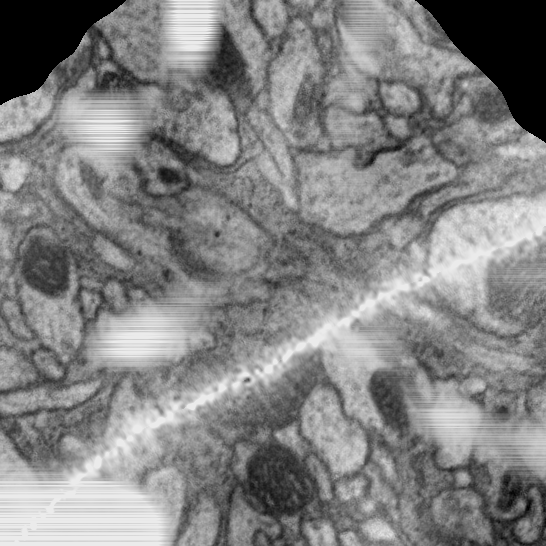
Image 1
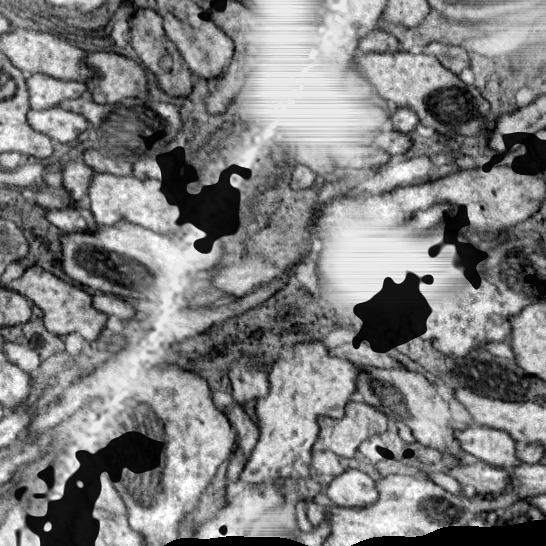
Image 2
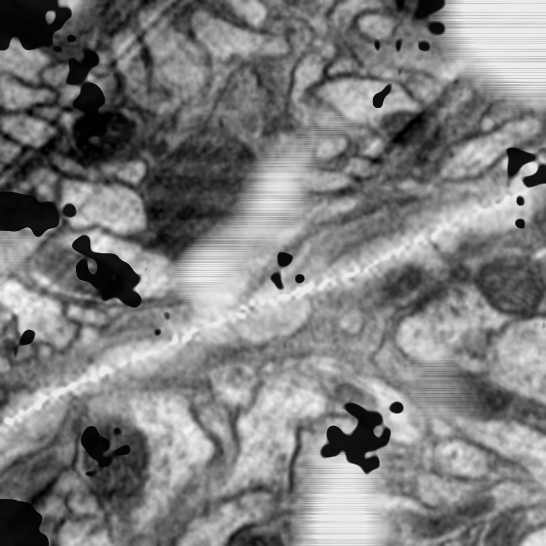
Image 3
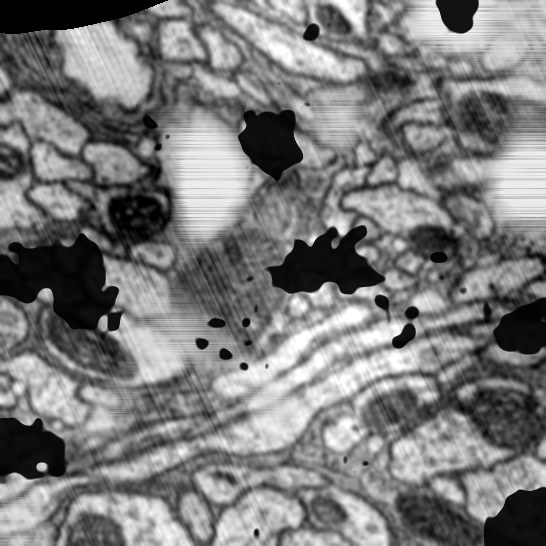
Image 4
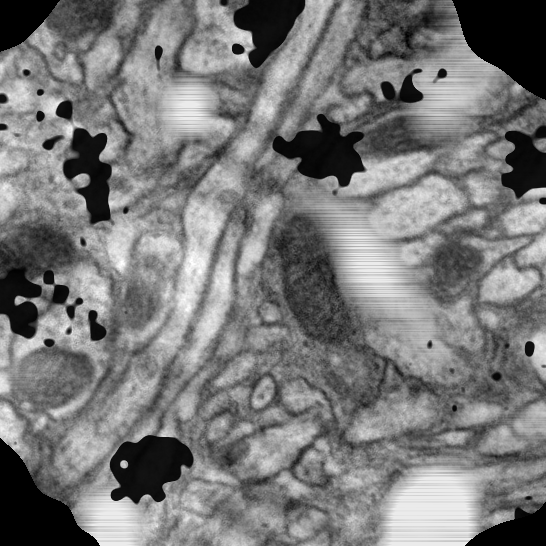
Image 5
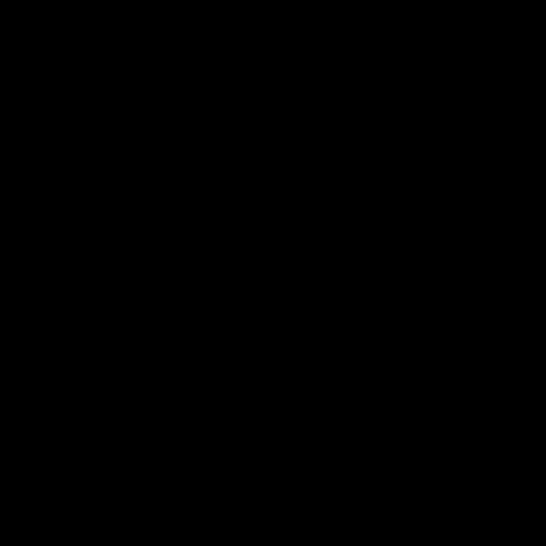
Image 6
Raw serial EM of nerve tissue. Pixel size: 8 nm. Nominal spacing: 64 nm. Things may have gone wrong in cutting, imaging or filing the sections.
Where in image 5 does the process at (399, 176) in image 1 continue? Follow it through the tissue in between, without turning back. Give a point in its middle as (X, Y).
(145, 93)

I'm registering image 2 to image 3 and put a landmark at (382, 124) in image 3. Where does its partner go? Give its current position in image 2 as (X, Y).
(418, 99)

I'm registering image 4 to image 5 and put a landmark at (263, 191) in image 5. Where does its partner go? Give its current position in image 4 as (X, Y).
(222, 401)

